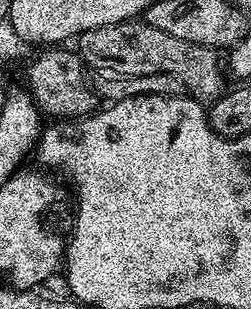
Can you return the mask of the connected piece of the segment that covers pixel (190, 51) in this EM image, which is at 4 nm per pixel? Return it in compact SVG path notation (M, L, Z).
M134 19L115 23L107 27L95 27L83 32L75 41L75 51L83 65L97 73L110 73L113 77L164 77L170 82L182 85L184 92L193 100L212 103L226 88L221 78L223 65L217 62L218 50L208 49L206 45L192 45L181 39L171 39L163 35L156 24L144 25L144 20Z

